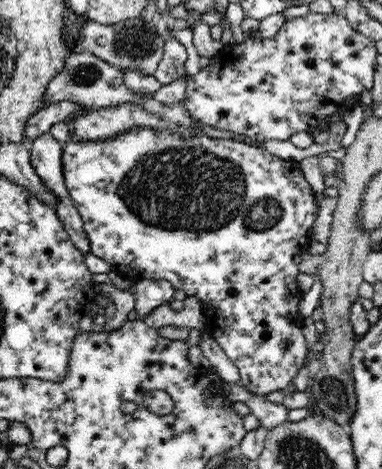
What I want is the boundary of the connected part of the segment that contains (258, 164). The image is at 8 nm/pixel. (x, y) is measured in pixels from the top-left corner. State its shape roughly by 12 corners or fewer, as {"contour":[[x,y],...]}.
{"contour":[[136,125],[63,147],[90,252],[167,280],[244,388],[308,346],[292,161]]}

